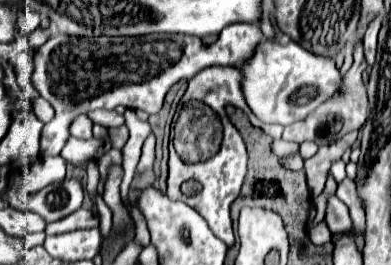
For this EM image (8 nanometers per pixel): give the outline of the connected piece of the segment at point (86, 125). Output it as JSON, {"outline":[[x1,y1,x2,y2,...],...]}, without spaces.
{"outline":[[80,115,74,119,70,133,78,139,92,139,92,121,86,115]]}

